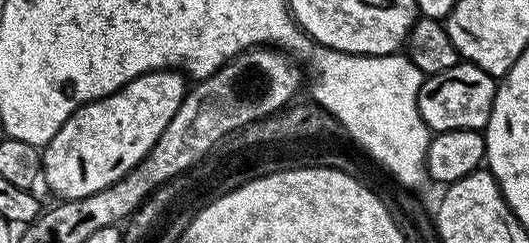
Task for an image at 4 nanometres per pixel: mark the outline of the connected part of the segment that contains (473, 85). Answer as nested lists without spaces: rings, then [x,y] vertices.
[[[460,61],[452,69],[444,69],[444,73],[423,78],[418,94],[418,112],[434,133],[456,129],[482,131],[492,113],[495,90],[495,76],[484,73],[484,69],[474,63]]]

